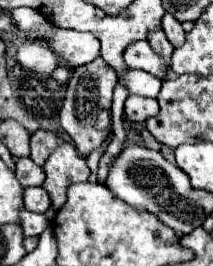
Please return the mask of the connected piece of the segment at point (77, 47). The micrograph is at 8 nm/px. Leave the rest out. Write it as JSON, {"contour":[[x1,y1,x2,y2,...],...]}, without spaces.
{"contour":[[55,27,55,35,47,41,71,69,91,63,95,57,99,57,99,39,93,33]]}

